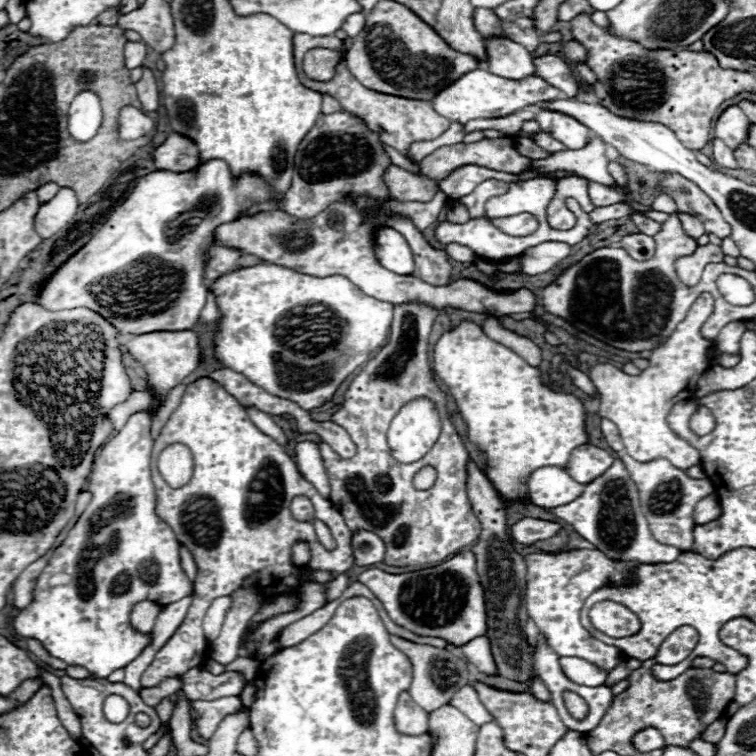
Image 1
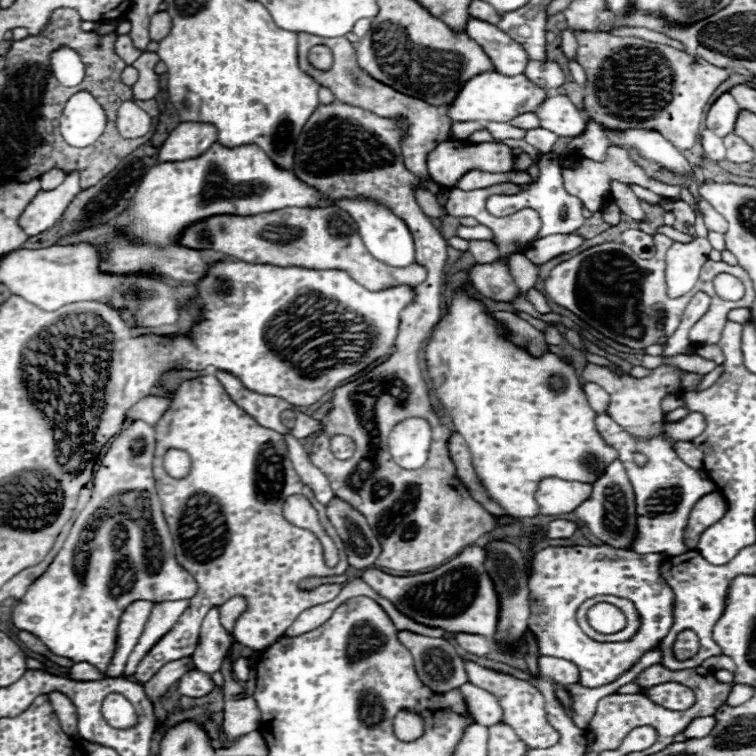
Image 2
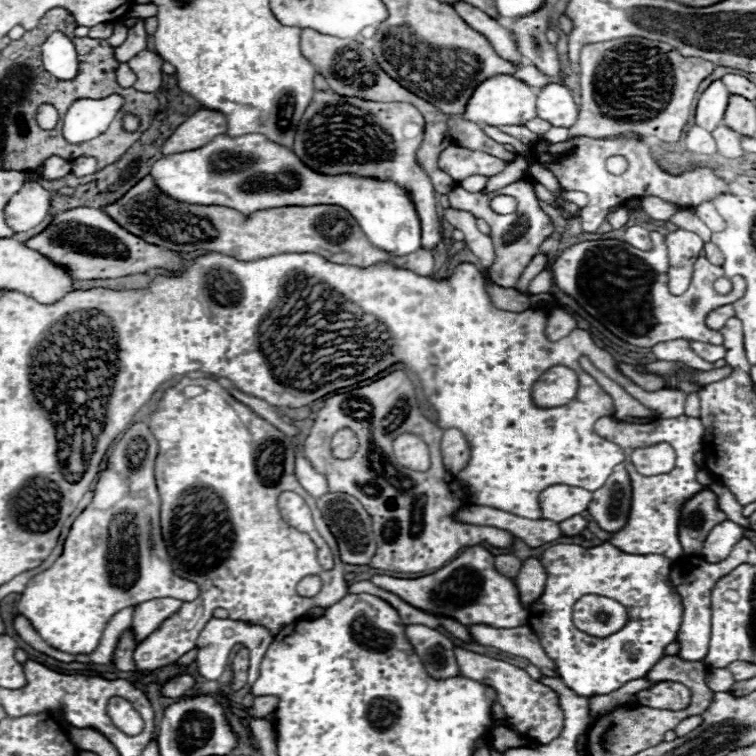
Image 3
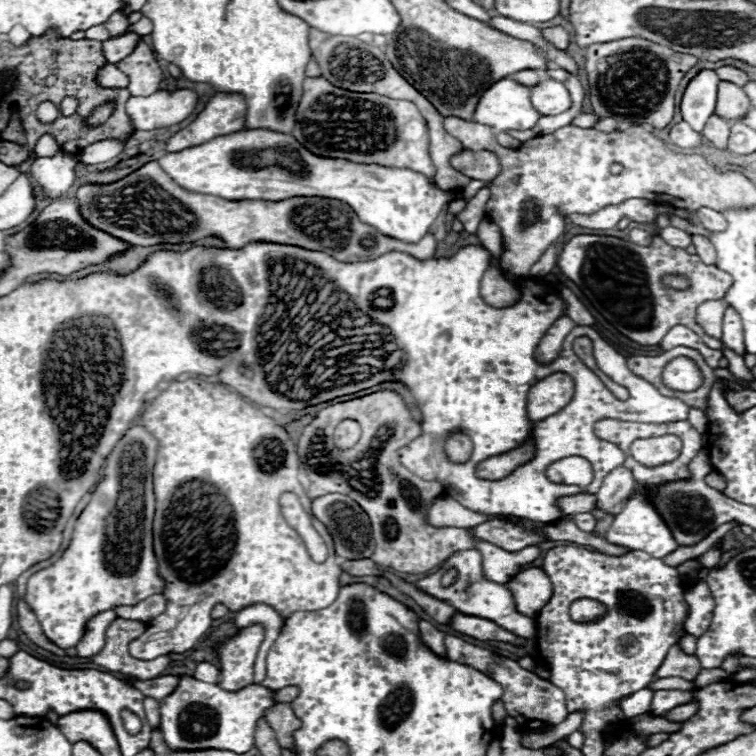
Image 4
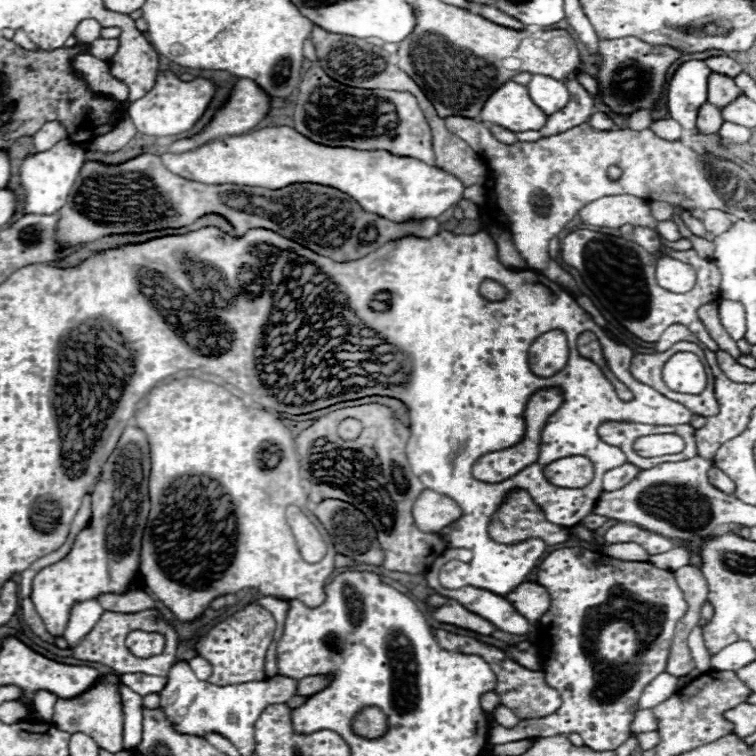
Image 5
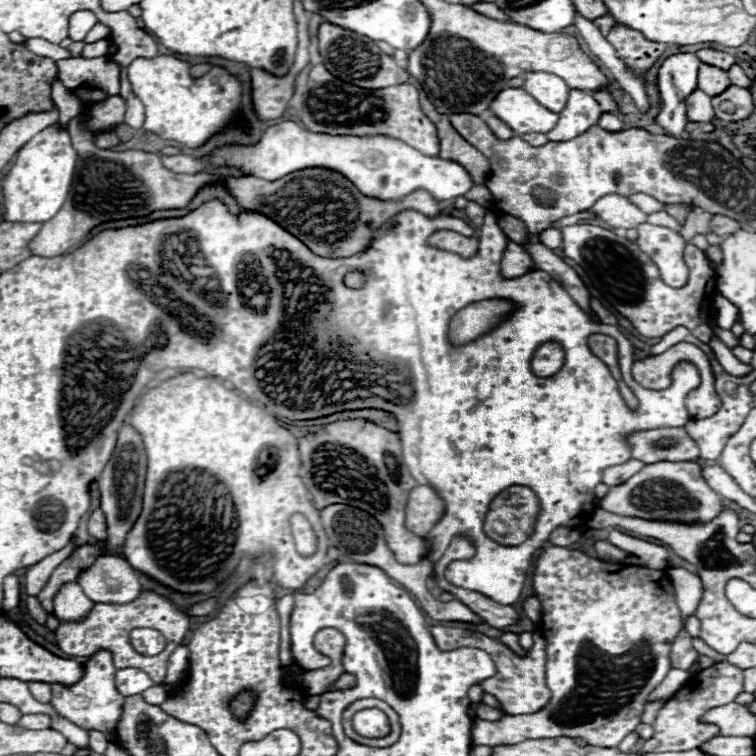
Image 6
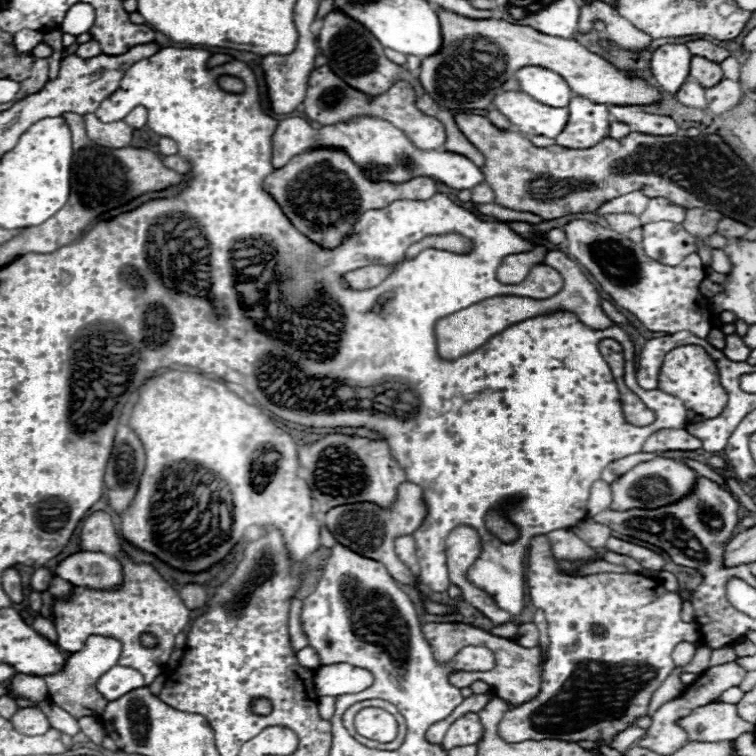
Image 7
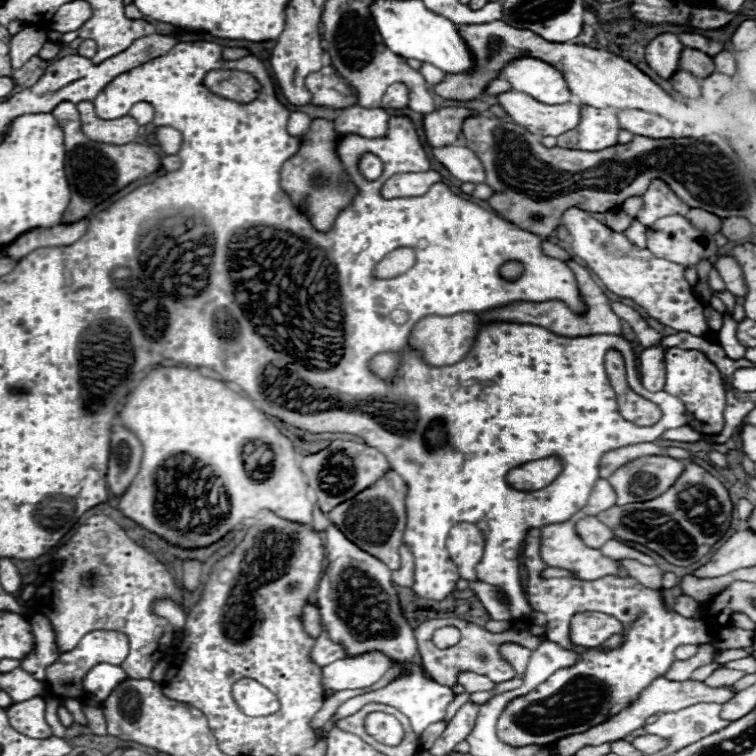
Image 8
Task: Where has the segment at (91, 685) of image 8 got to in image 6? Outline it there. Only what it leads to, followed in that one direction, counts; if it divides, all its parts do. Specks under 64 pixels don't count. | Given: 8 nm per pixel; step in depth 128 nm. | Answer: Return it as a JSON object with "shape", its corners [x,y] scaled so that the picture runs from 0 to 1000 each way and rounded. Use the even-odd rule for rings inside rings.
{"shape":[[[161,884],[161,886],[153,886],[151,899],[153,899],[153,913],[161,921],[188,918],[190,913],[196,913],[198,907],[204,907],[204,902],[196,897],[196,892],[190,892],[183,884]]]}

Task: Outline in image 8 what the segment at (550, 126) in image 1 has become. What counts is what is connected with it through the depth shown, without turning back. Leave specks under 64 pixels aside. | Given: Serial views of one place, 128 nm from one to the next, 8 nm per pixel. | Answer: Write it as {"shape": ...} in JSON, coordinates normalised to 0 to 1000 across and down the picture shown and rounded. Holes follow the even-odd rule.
{"shape":[[[704,74],[677,79],[677,85],[667,87],[664,101],[677,111],[680,119],[696,122],[720,138],[746,138],[757,130],[746,101],[728,85]]]}

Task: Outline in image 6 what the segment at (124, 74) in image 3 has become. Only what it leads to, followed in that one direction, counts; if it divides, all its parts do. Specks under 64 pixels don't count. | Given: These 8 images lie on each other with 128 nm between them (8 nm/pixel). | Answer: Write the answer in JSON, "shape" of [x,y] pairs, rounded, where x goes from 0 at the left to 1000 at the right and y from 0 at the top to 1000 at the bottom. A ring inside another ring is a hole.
{"shape":[[[40,50],[40,53],[34,53],[32,61],[40,69],[45,69],[50,74],[58,74],[58,77],[69,77],[69,79],[85,79],[85,77],[95,74],[87,63],[82,63],[77,58],[66,58],[63,53],[56,53],[56,50]]]}

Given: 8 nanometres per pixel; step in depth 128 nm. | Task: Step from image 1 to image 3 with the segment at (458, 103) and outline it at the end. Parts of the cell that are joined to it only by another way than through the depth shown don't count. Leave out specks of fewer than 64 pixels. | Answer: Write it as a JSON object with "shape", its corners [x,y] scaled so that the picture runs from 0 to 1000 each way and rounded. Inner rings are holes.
{"shape":[[[672,98],[646,103],[627,119],[614,156],[638,167],[693,167],[698,159],[709,156],[709,122],[698,111]]]}

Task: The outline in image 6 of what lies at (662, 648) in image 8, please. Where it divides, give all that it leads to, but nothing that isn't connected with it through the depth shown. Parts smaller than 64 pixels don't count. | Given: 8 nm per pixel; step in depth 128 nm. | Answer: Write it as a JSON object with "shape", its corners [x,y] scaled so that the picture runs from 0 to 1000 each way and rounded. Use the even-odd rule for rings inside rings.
{"shape":[[[730,717],[720,720],[706,743],[704,759],[706,786],[717,799],[714,833],[722,847],[722,905],[730,913],[725,931],[698,947],[664,947],[656,955],[627,947],[624,984],[659,987],[683,984],[714,976],[770,976],[780,987],[815,989],[831,968],[849,955],[857,921],[881,897],[886,881],[886,857],[902,833],[899,807],[892,791],[892,775],[881,757],[857,754],[849,749],[817,749],[786,741],[765,728],[735,725]]]}

